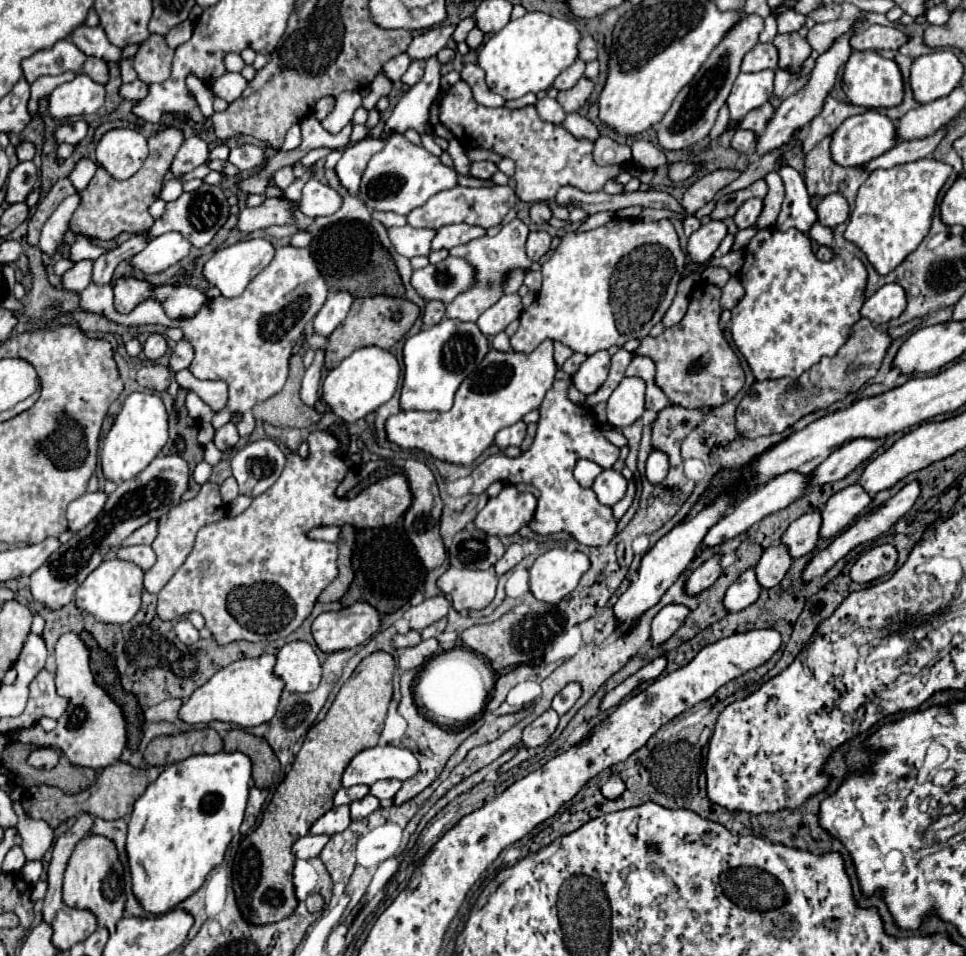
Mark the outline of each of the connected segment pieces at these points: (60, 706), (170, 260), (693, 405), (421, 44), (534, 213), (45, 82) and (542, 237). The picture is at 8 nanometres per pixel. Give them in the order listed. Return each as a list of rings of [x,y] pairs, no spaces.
[[[42,669],[30,683],[30,699],[26,705],[26,711],[14,719],[14,729],[32,727],[40,717],[52,717],[60,719],[66,711],[68,701],[64,697],[58,697],[54,687],[54,673]]]
[[[164,233],[148,241],[148,245],[128,259],[128,265],[142,275],[156,275],[182,261],[190,251],[190,241],[180,233]]]
[[[714,285],[694,287],[692,293],[690,293],[690,303],[688,303],[688,311],[686,311],[684,319],[680,323],[676,323],[674,327],[668,327],[658,337],[648,335],[648,337],[640,339],[640,347],[632,353],[632,355],[650,357],[654,361],[654,365],[656,365],[654,383],[664,391],[664,395],[670,399],[672,405],[682,405],[682,407],[688,407],[688,409],[720,407],[726,401],[730,401],[744,385],[744,369],[740,365],[740,359],[734,353],[734,349],[728,345],[728,341],[724,339],[722,329],[718,327],[720,313],[722,313],[720,295],[722,295],[722,291]]]
[[[440,25],[440,27],[432,27],[432,29],[416,35],[406,49],[408,57],[412,61],[416,61],[416,59],[426,61],[426,59],[434,57],[440,49],[446,47],[448,39],[452,37],[452,31],[454,31],[454,25]]]
[[[534,203],[534,205],[530,207],[530,219],[532,219],[534,223],[544,225],[550,217],[552,217],[552,211],[548,209],[546,203]]]
[[[66,71],[66,73],[56,75],[56,77],[52,77],[52,75],[44,75],[44,77],[36,79],[36,81],[32,83],[32,97],[30,97],[30,103],[28,103],[30,113],[32,113],[32,111],[36,113],[36,105],[38,105],[38,99],[40,99],[40,97],[50,95],[58,85],[62,85],[62,83],[66,83],[66,81],[72,81],[76,75],[78,75],[78,73]]]
[[[532,231],[526,241],[526,255],[532,261],[538,261],[550,249],[550,235],[546,231]]]

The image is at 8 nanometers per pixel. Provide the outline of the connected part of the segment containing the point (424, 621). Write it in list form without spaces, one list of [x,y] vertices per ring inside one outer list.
[[[438,595],[438,597],[432,597],[432,599],[424,599],[416,607],[410,607],[404,613],[404,619],[408,619],[408,623],[414,631],[422,631],[428,625],[432,625],[434,621],[446,617],[448,609],[450,609],[450,603],[446,601],[446,597]]]

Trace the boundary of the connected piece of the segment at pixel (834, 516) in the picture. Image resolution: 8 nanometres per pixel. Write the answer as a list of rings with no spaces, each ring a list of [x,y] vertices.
[[[854,483],[836,495],[832,495],[822,509],[822,529],[820,537],[830,539],[836,537],[842,529],[846,529],[868,505],[872,503],[872,497],[864,491],[860,483]]]

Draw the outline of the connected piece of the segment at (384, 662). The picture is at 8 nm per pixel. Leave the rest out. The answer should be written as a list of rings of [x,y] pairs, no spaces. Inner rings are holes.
[[[376,651],[360,661],[350,679],[340,687],[326,717],[308,731],[290,773],[276,789],[258,829],[246,837],[248,843],[240,843],[234,859],[234,891],[246,921],[254,925],[266,925],[286,919],[294,913],[298,903],[292,885],[296,857],[292,855],[290,847],[310,831],[312,821],[320,819],[332,809],[334,793],[342,787],[340,779],[350,759],[358,751],[378,743],[384,729],[388,703],[392,699],[392,675],[394,659],[390,653]]]

